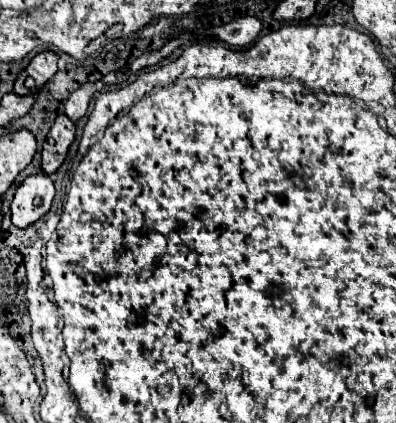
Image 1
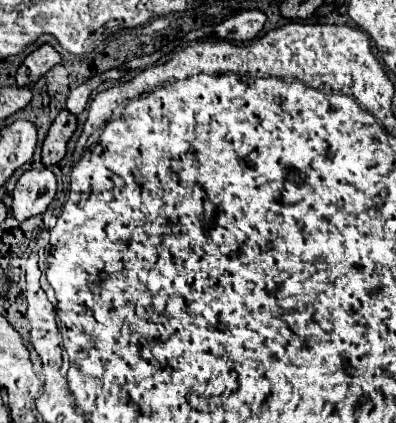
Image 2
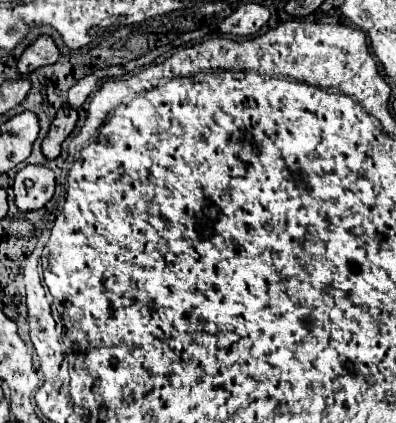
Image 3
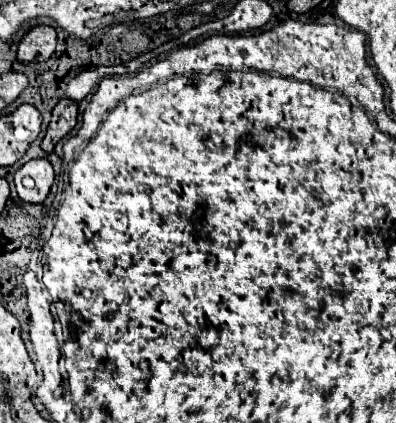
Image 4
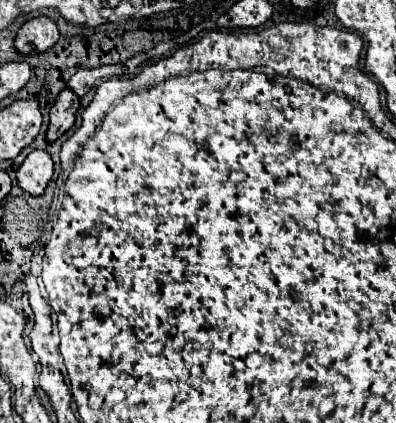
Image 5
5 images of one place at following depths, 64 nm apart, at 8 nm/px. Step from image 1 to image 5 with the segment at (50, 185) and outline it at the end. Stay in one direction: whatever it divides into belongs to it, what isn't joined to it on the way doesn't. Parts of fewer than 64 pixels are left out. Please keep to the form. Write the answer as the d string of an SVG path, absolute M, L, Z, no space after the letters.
M32 150L26 160L22 162L22 166L18 168L18 184L24 192L32 194L32 196L40 196L48 184L48 180L52 178L52 158L46 150Z

